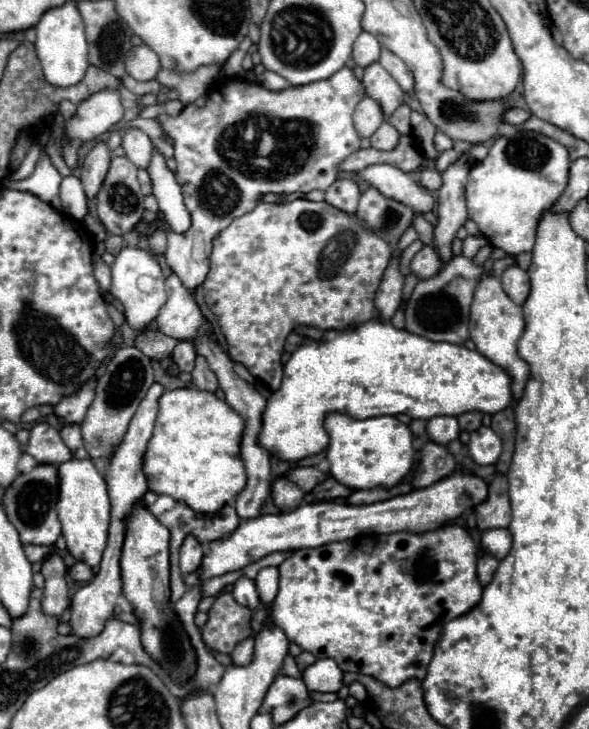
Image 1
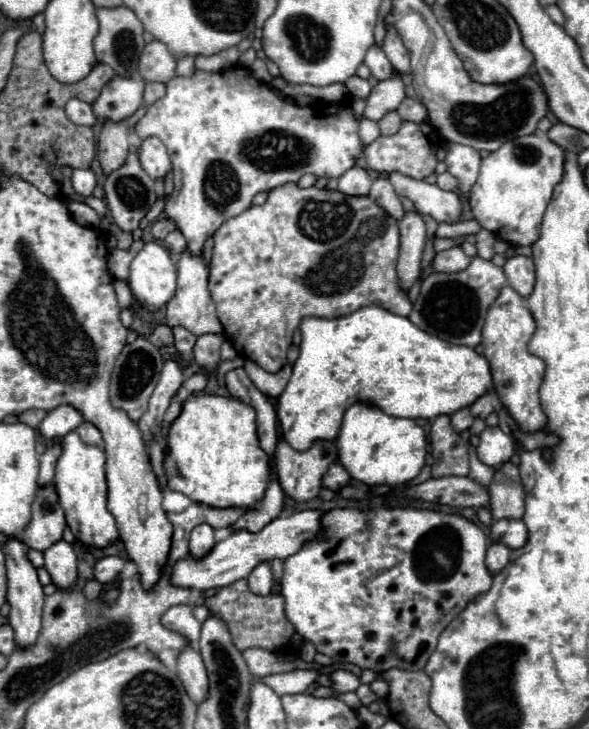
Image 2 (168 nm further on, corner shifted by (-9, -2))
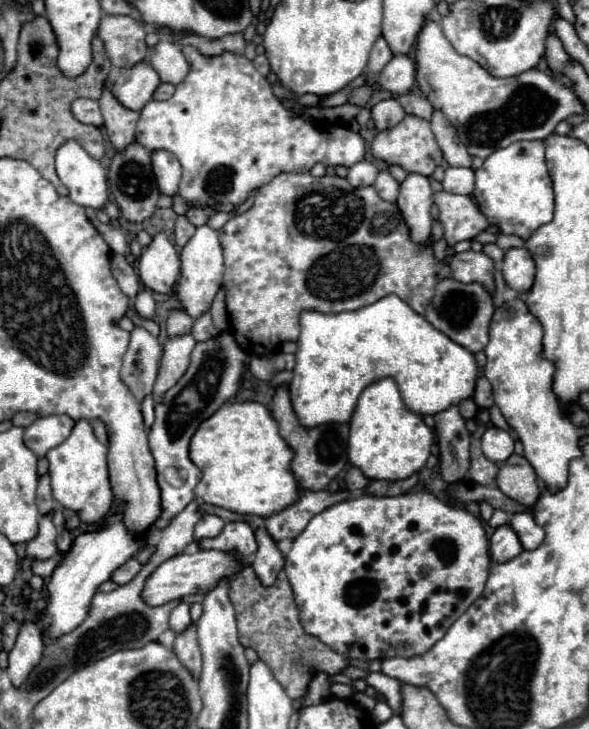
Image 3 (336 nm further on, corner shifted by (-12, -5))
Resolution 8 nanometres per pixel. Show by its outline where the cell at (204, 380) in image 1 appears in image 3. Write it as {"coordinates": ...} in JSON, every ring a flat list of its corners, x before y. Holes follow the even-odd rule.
{"coordinates":[[205,312,203,316,199,316,191,328,191,336,195,336,197,342,203,342,211,336,217,336,217,328,213,326,213,320,211,320,211,312]]}

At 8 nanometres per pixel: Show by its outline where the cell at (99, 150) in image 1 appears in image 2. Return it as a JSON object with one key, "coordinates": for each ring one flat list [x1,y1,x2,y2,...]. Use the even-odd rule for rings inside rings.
{"coordinates":[[140,107,132,117,126,121,114,123,114,121,104,121,104,129,98,139,98,151,96,157,100,161,100,167,104,175,116,171,128,155,128,127,138,123,146,113,146,107]]}

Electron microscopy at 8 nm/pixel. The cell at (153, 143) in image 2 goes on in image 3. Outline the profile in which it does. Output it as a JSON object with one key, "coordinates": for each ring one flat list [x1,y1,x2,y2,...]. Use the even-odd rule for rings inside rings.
{"coordinates":[[155,150,153,156,153,172,157,178,157,186,161,190,161,194,173,196,179,190,179,182,181,182,181,164,179,160,165,152,165,150]]}

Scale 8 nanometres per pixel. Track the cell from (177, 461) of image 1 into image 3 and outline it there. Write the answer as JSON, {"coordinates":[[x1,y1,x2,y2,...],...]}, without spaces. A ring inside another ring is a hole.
{"coordinates":[[227,402,205,420,191,438,191,460,203,470,195,496,207,504,239,514,267,518,299,500,299,484,291,472,295,452,281,438,271,412,259,402]]}

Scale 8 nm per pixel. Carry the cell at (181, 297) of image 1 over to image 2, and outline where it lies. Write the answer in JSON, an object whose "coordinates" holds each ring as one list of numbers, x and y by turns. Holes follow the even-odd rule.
{"coordinates":[[184,251,180,255,178,261,178,289,174,299,166,305,166,323,170,327,176,325,184,325,184,329,188,329,190,333,194,333,196,337,206,335,206,333,216,333,216,335,224,335,222,325,216,317,216,307,212,303,212,297,208,293,208,269,204,259,200,257,192,257,188,251]]}

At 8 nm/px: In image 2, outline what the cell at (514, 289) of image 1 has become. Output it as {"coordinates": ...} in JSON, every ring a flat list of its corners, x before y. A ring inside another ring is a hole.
{"coordinates":[[516,255,506,261,504,273,508,277,508,285,520,293,520,297,530,297,534,289,534,263,530,257]]}

